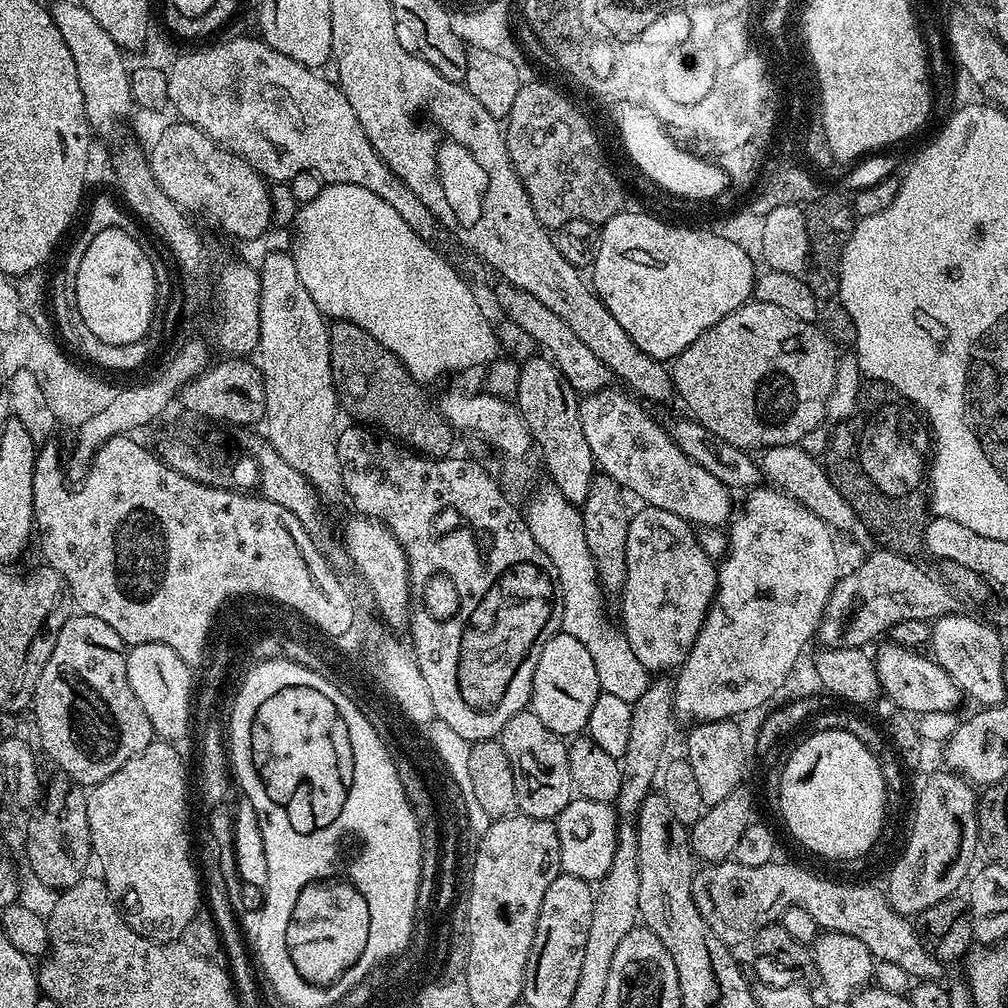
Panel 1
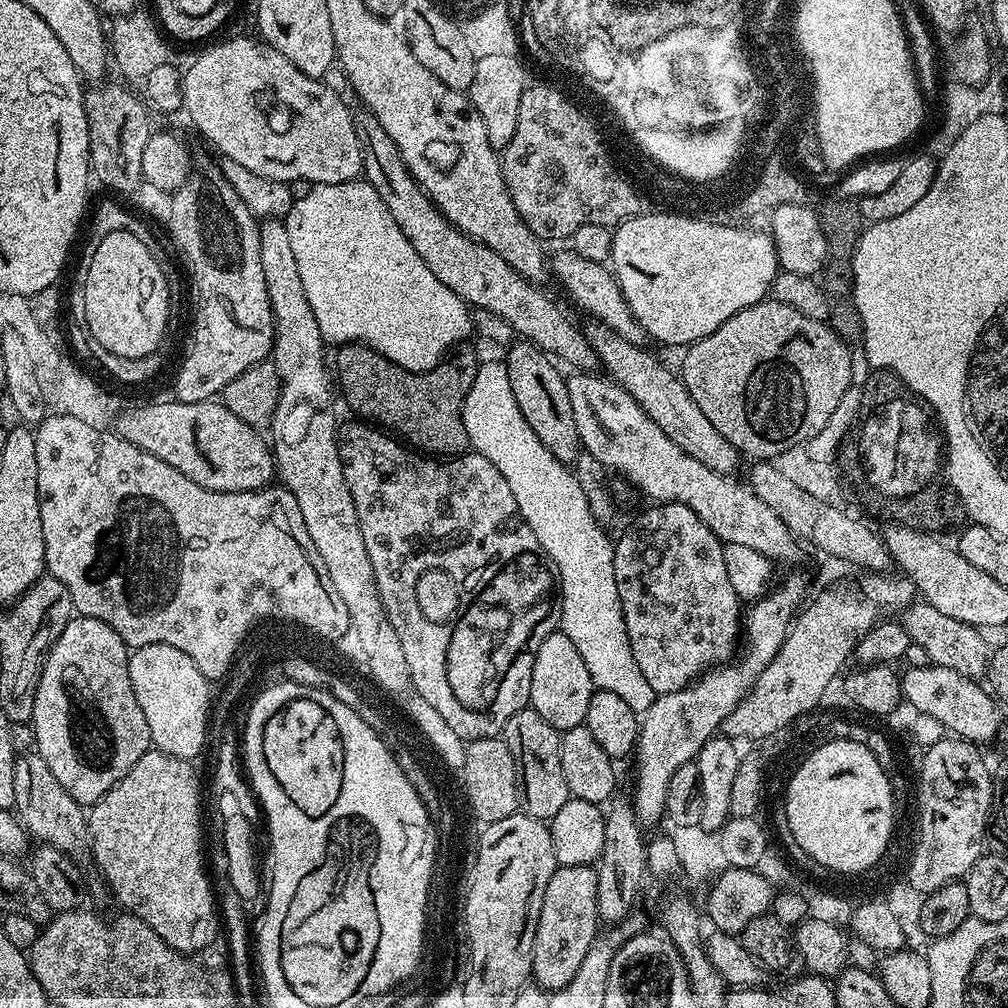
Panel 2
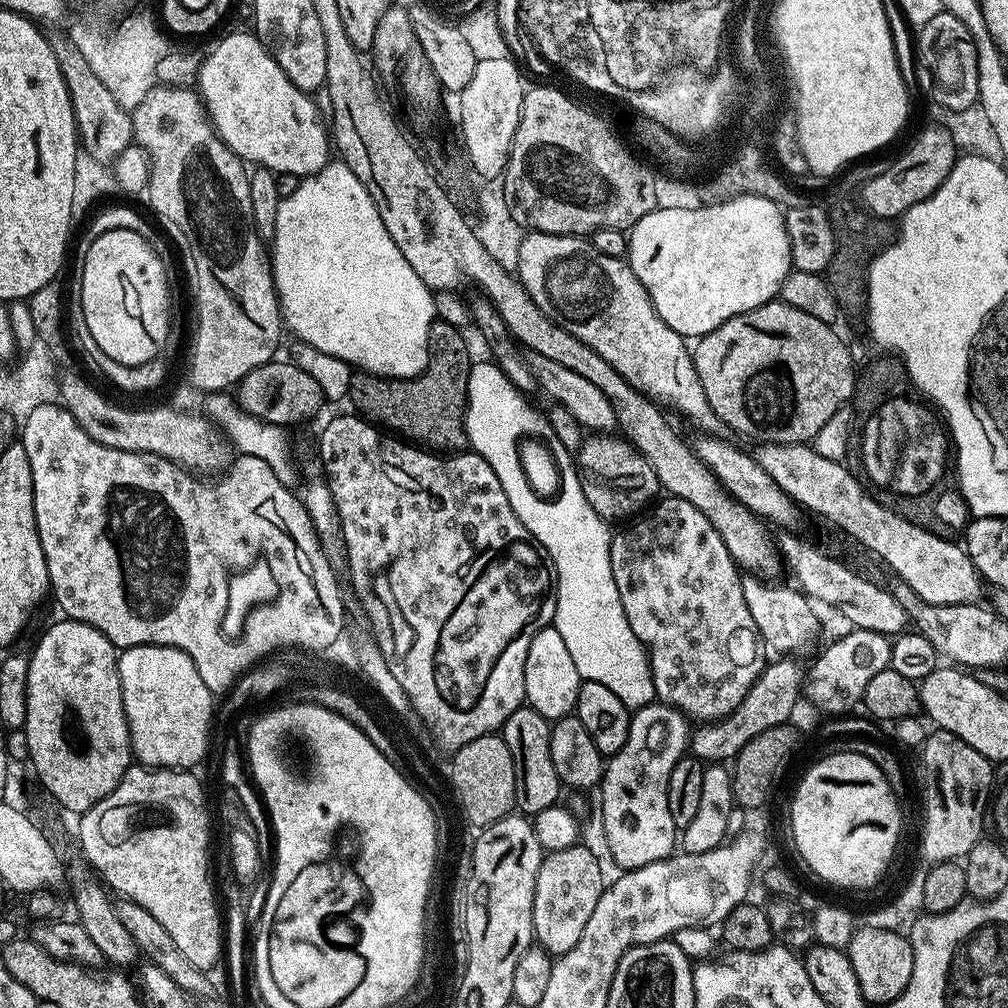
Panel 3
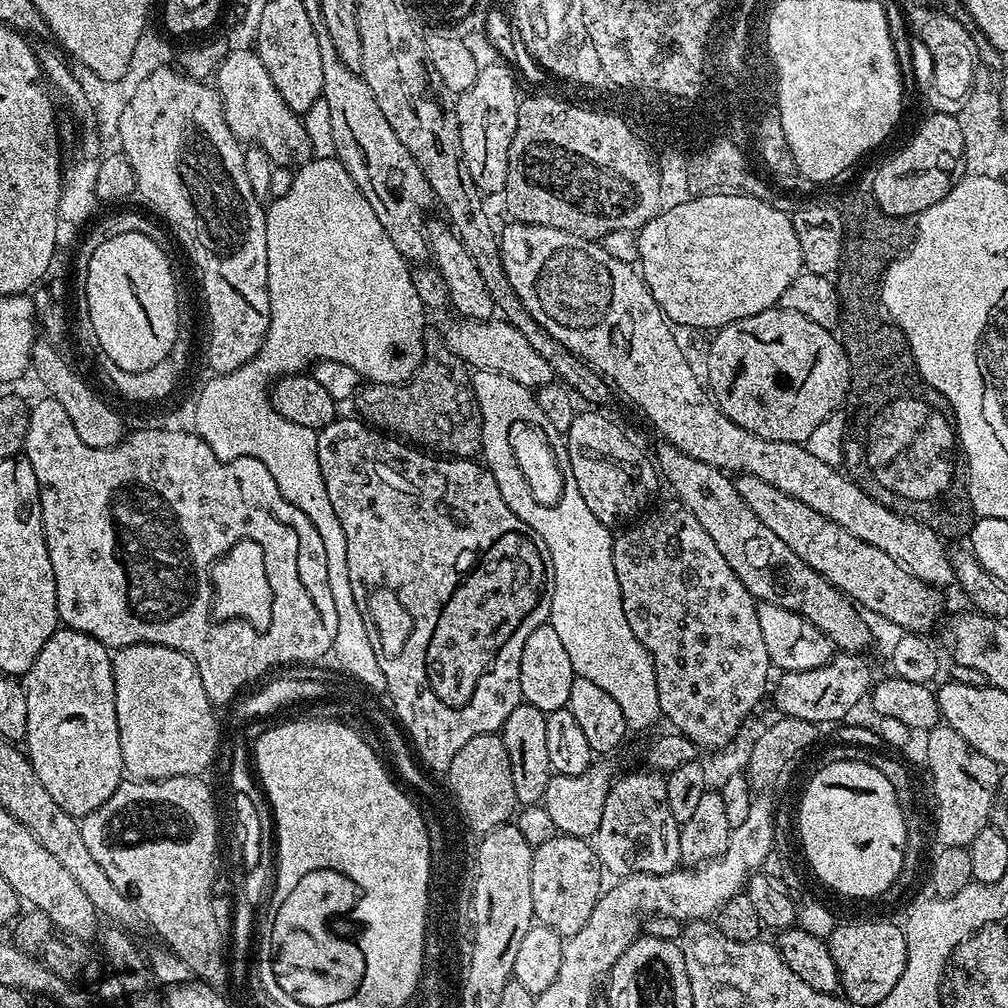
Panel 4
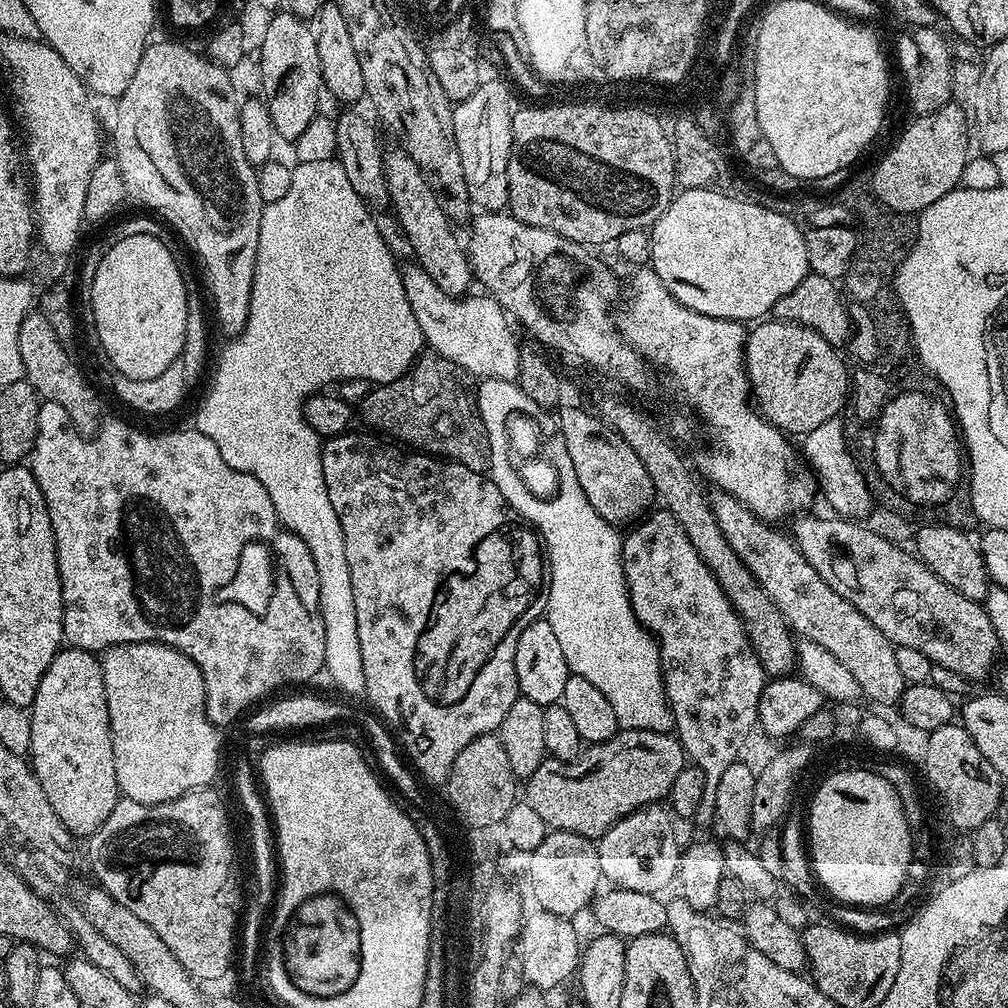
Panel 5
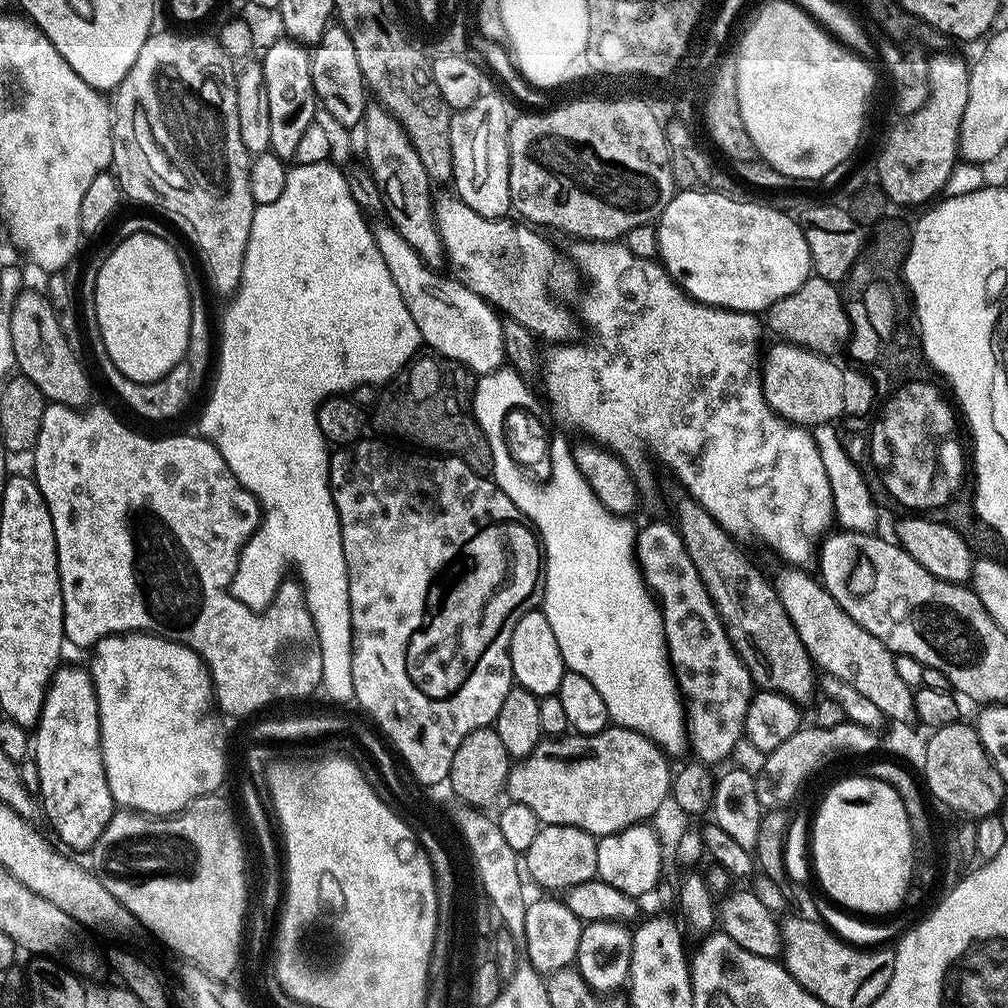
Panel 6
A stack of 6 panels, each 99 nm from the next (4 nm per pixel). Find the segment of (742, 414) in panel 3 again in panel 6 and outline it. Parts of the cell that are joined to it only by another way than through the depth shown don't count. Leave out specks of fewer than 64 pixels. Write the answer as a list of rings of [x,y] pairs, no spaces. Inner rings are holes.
[[[776,342],[769,354],[767,351],[762,364],[764,396],[767,397],[768,404],[783,420],[788,420],[792,424],[801,425],[809,430],[818,427],[819,424],[839,421],[839,416],[844,412],[844,400],[846,404],[846,390],[844,394],[844,372],[835,364],[836,362],[832,358],[817,356],[815,352],[807,352],[804,348],[795,348],[793,344]]]

